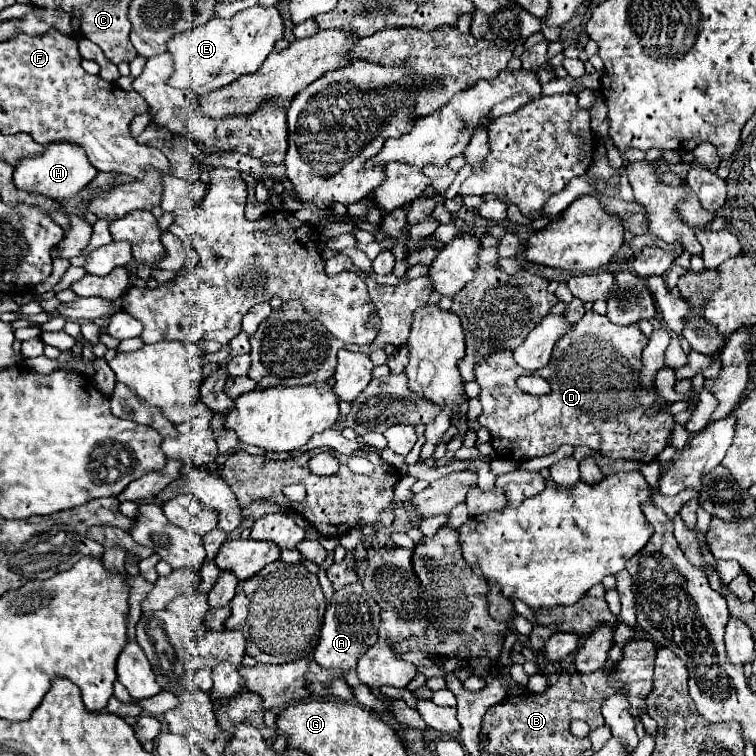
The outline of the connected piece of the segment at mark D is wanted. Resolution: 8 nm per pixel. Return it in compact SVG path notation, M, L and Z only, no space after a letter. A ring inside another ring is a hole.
M593 310L585 312L575 328L555 344L551 364L539 372L551 384L551 392L545 396L519 392L515 378L520 377L525 370L514 361L511 350L499 348L485 356L483 362L475 366L475 380L481 386L479 400L483 404L479 422L491 432L491 446L497 458L521 462L535 456L553 454L561 444L585 444L609 458L627 458L637 462L657 460L657 456L667 448L667 438L673 432L675 420L669 410L659 410L655 416L647 414L647 410L657 402L657 390L653 388L651 392L643 392L643 388L637 388L639 368L643 368L641 350L645 344L647 336L639 330L639 326L617 326Z

